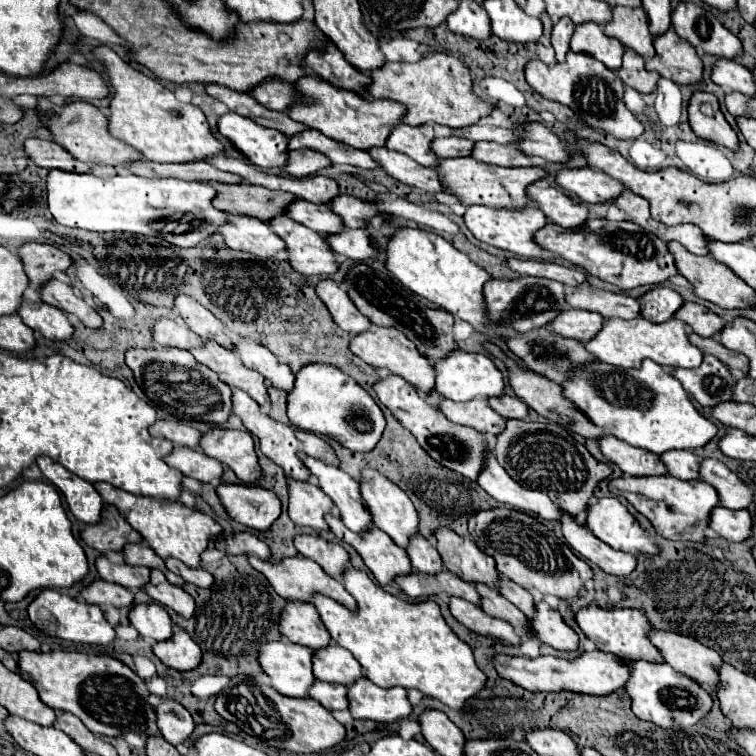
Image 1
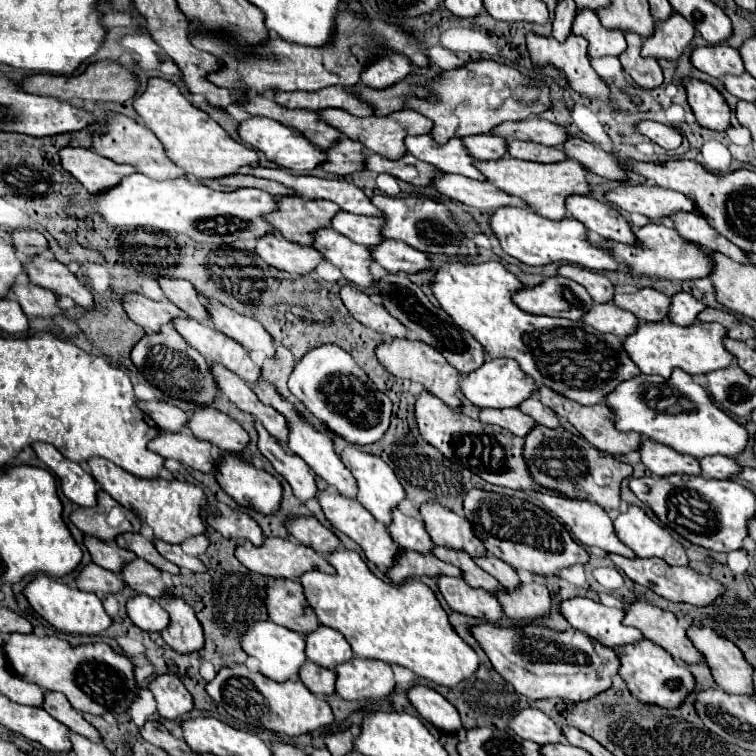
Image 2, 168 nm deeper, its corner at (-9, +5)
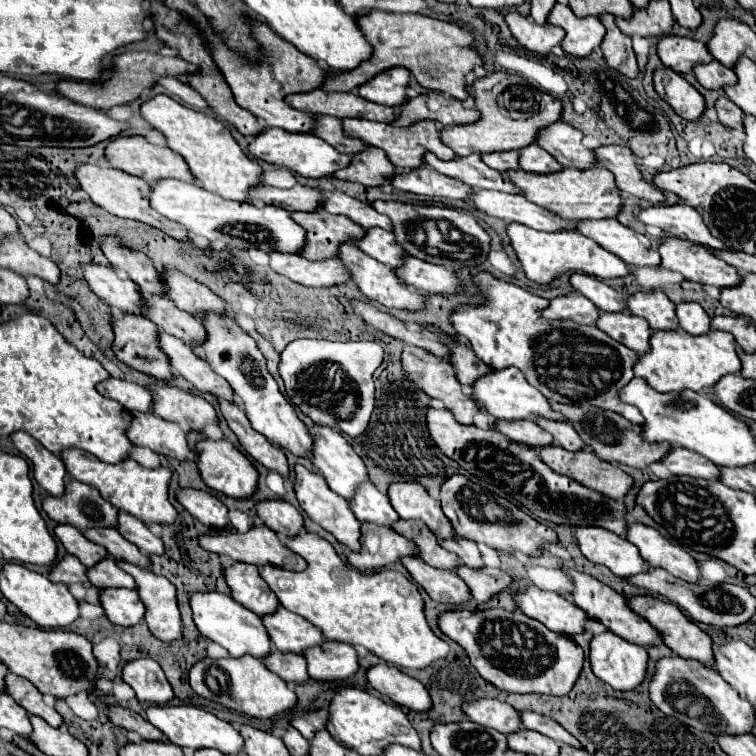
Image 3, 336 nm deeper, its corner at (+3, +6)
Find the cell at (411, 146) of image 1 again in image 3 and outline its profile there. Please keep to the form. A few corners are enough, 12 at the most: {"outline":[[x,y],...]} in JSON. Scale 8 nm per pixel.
{"outline":[[478,154],[426,164],[478,190],[516,192],[508,176],[488,168]]}

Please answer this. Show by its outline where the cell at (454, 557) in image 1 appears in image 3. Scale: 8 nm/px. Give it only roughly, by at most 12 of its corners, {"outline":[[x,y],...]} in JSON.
{"outline":[[390,484],[400,518],[422,520],[438,538],[454,534],[422,484]]}

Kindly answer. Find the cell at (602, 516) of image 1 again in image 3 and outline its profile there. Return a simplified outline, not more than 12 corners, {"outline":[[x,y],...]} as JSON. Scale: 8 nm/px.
{"outline":[[630,524],[626,538],[650,566],[686,582],[700,580],[698,562],[658,530]]}

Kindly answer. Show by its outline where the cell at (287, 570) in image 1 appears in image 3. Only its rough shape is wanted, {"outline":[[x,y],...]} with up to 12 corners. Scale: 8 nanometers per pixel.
{"outline":[[264,524],[240,534],[200,534],[204,550],[254,566],[304,570],[288,550]]}

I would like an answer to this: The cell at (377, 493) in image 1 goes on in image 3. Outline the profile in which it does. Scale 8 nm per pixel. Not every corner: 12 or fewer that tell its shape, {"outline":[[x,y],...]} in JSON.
{"outline":[[312,424],[314,468],[350,500],[368,470],[338,430]]}

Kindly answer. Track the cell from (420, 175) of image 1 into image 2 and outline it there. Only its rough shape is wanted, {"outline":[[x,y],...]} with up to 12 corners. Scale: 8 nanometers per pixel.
{"outline":[[438,171],[432,187],[476,209],[526,207],[498,187]]}

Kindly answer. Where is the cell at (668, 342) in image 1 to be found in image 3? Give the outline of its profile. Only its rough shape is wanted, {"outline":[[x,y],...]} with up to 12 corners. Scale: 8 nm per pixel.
{"outline":[[656,330],[634,376],[656,392],[714,388],[742,364],[714,330]]}

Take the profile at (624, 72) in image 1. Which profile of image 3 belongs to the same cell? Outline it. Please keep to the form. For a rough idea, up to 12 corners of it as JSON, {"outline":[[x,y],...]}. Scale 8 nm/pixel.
{"outline":[[612,14],[600,16],[606,36],[600,44],[610,68],[638,76],[630,38],[614,24]]}

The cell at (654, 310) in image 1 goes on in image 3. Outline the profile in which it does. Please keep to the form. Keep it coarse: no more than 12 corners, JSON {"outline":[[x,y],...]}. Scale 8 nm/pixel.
{"outline":[[694,302],[678,304],[682,330],[710,332],[710,316]]}

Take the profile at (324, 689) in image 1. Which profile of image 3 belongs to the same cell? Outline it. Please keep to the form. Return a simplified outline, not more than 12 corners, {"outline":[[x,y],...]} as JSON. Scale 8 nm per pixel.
{"outline":[[272,650],[264,666],[286,682],[308,680],[302,654]]}

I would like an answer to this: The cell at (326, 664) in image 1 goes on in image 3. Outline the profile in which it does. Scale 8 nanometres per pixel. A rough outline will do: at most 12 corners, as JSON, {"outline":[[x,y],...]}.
{"outline":[[282,606],[264,614],[272,646],[302,654],[324,642],[316,626]]}

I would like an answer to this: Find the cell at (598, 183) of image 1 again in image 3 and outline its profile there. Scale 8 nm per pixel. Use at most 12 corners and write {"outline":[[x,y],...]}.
{"outline":[[688,204],[650,206],[638,220],[710,250],[730,250],[716,240]]}

